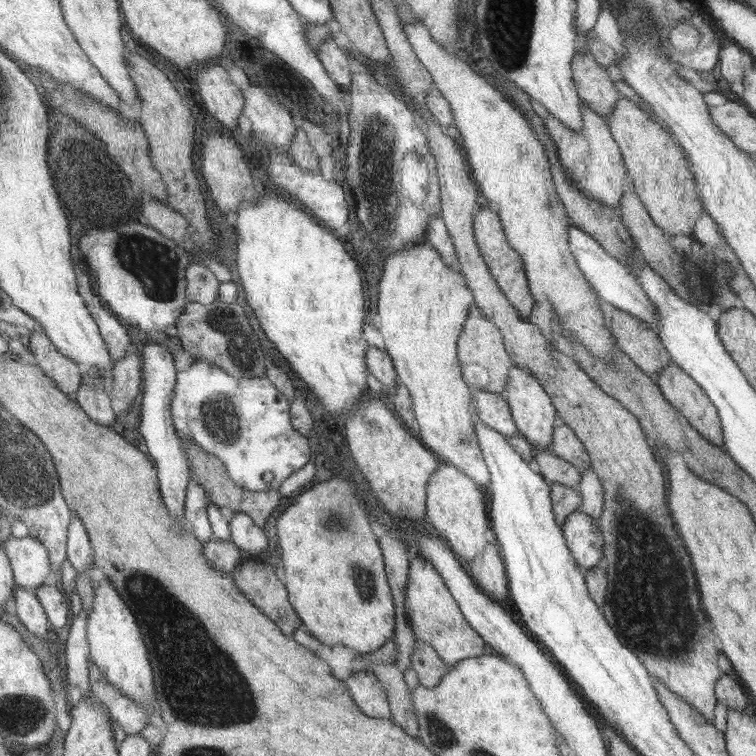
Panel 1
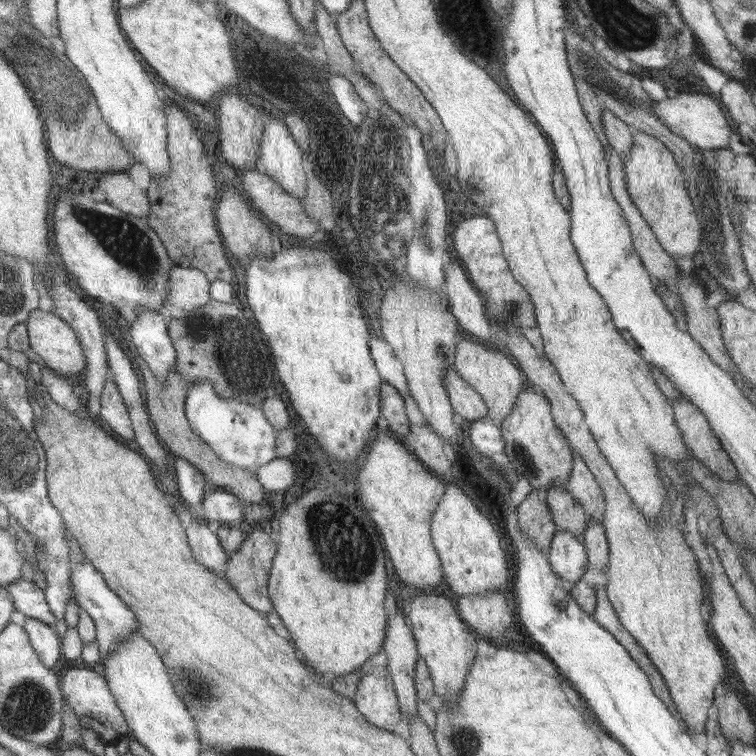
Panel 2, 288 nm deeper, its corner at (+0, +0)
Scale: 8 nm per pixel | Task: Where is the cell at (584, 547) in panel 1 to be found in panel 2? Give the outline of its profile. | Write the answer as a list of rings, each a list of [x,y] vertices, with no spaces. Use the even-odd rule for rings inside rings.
[[[557,530],[549,544],[549,566],[551,570],[569,584],[581,580],[589,564],[589,554],[585,554],[585,546],[571,532]]]

